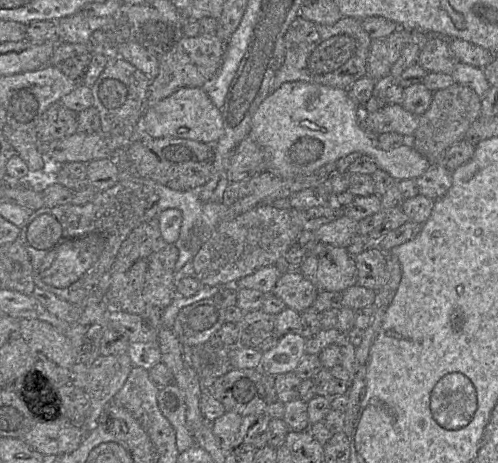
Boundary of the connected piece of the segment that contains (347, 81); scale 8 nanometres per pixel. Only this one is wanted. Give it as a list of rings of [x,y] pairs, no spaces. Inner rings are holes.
[[[297,17],[284,37],[285,60],[270,85],[270,93],[287,82],[309,82],[339,89],[349,89],[358,79],[367,75],[367,61],[372,39],[356,18],[343,17],[333,25],[321,25],[303,17]]]

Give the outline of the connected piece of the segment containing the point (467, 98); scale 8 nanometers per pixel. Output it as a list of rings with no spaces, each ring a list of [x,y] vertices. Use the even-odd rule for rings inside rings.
[[[453,84],[434,92],[429,108],[419,117],[413,148],[431,164],[439,164],[447,149],[464,140],[470,126],[480,117],[480,111],[481,98],[468,86]]]

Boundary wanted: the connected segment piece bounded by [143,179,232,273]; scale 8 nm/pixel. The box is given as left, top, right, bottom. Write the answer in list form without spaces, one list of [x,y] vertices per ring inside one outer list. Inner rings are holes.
[[[143,179],[143,183],[148,187],[152,187],[159,197],[157,205],[158,214],[169,208],[175,208],[181,211],[182,223],[179,238],[174,243],[179,251],[178,259],[175,264],[175,273],[187,262],[191,262],[202,244],[224,219],[232,219],[226,218],[226,208],[222,202],[203,202],[198,197],[198,190],[173,190],[149,179]]]

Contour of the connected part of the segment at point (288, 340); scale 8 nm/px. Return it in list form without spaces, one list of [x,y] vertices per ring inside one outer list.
[[[301,334],[281,336],[277,345],[262,354],[260,369],[271,375],[294,372],[305,353],[306,338]]]

